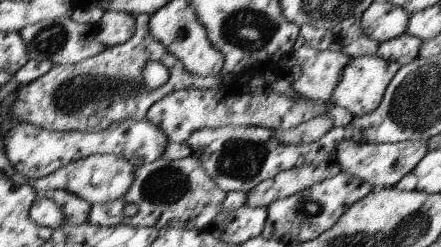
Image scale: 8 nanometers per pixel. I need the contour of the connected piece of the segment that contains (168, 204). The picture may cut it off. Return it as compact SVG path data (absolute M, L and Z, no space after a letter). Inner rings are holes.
M192 155L178 160L159 158L148 164L133 166L133 181L128 190L116 200L102 204L92 204L88 211L87 223L109 227L114 225L130 225L133 227L150 227L160 231L168 227L185 228L188 230L205 231L221 212L232 212L245 205L248 192L228 191L219 189L212 178L199 165L198 159ZM134 205L136 213L132 217L124 217L124 208Z

